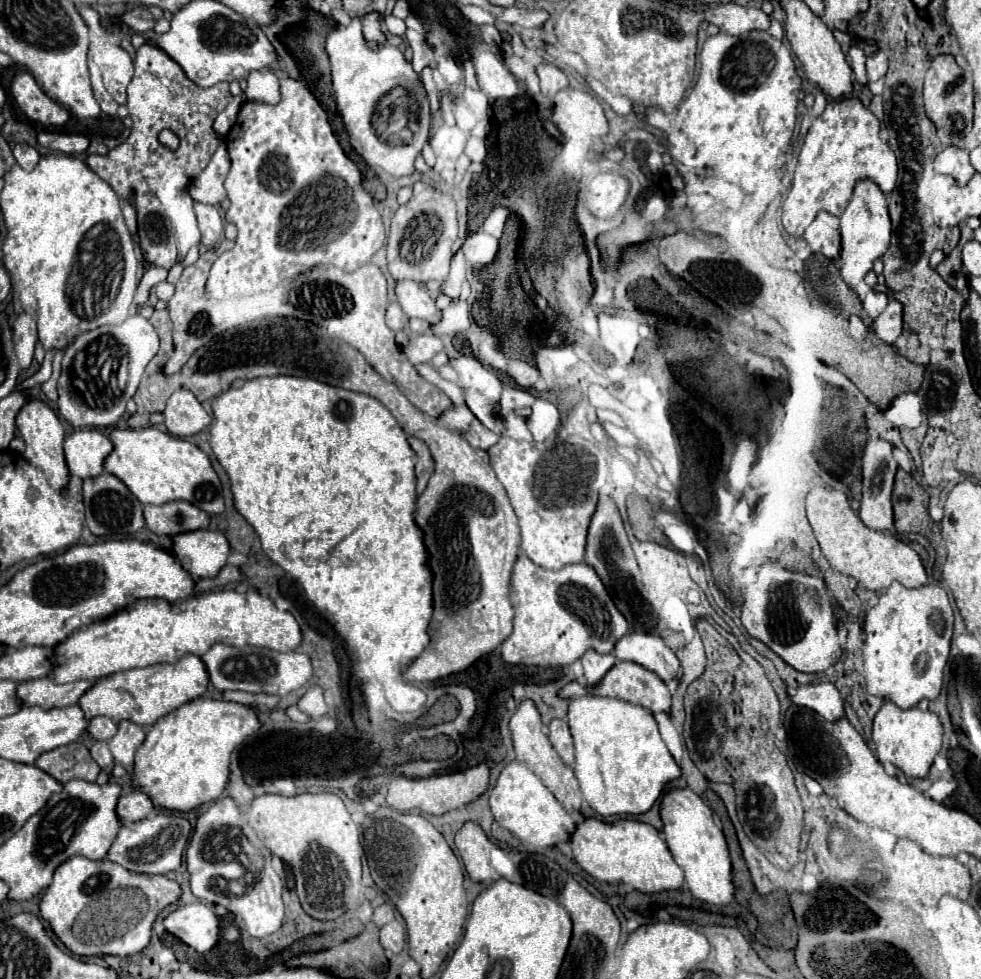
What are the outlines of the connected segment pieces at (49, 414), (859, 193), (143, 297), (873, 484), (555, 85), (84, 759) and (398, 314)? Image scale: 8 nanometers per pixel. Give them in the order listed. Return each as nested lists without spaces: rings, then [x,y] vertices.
[[[26,397],[26,403],[16,413],[16,429],[20,431],[20,435],[26,443],[24,459],[30,465],[40,467],[44,471],[44,475],[48,475],[48,481],[50,481],[52,487],[64,489],[64,481],[68,481],[70,473],[68,473],[68,467],[66,467],[66,461],[64,461],[64,451],[62,451],[64,427],[60,423],[56,411],[36,397]]]
[[[872,179],[856,181],[852,189],[850,203],[840,217],[840,237],[842,237],[842,277],[848,287],[854,287],[872,269],[872,263],[888,249],[890,243],[890,217],[884,191]]]
[[[142,251],[142,269],[144,269],[144,273],[142,273],[142,279],[138,283],[138,291],[136,291],[136,297],[134,297],[134,307],[144,305],[150,297],[150,289],[156,287],[160,281],[164,281],[166,275],[168,275],[166,269],[158,269],[156,265],[148,263],[144,251]]]
[[[868,441],[862,459],[862,501],[860,519],[866,527],[876,531],[894,533],[894,513],[892,513],[892,483],[896,475],[896,461],[892,457],[892,445],[888,441]]]
[[[546,61],[538,63],[538,65],[536,65],[536,75],[538,75],[538,79],[540,79],[540,91],[542,91],[546,97],[552,97],[552,95],[556,95],[560,89],[568,87],[568,79],[566,79],[564,71],[558,69],[558,67],[554,67],[552,63],[546,63]]]
[[[70,743],[48,753],[42,753],[36,759],[36,767],[60,781],[62,785],[70,779],[82,779],[94,783],[100,767],[90,757],[90,751],[82,743]]]
[[[390,303],[388,305],[388,311],[386,311],[386,325],[392,329],[392,331],[398,331],[398,329],[404,329],[408,323],[408,317],[404,315],[404,311],[400,309],[398,303]]]

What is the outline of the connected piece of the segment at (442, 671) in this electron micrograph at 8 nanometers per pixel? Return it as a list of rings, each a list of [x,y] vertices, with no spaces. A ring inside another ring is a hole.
[[[260,321],[248,329],[228,331],[198,351],[202,353],[200,359],[190,359],[182,373],[164,375],[160,349],[134,395],[138,411],[128,419],[132,429],[148,427],[150,413],[162,411],[168,397],[180,387],[190,389],[198,401],[204,403],[206,399],[218,397],[220,391],[226,391],[234,379],[254,379],[264,375],[310,377],[332,387],[344,385],[344,389],[378,399],[394,415],[404,433],[422,439],[428,445],[432,459],[436,461],[436,469],[424,493],[418,495],[414,509],[414,521],[422,529],[424,547],[428,551],[428,569],[434,577],[432,619],[428,625],[430,647],[404,669],[404,679],[434,681],[464,671],[508,637],[512,631],[508,581],[520,549],[520,529],[506,491],[488,463],[486,451],[470,447],[460,433],[438,425],[426,413],[416,409],[396,385],[386,383],[348,343],[322,335],[320,327],[304,321]]]

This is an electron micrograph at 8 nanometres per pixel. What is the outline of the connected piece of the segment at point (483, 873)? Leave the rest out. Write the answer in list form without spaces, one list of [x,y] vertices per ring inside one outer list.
[[[466,821],[456,833],[456,847],[462,863],[474,881],[494,881],[498,873],[490,865],[490,851],[494,843],[486,837],[482,827],[474,821]]]

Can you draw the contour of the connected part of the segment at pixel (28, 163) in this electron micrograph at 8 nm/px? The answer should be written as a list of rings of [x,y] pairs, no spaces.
[[[22,143],[22,145],[14,147],[14,159],[24,171],[32,171],[40,159],[40,153],[34,147],[30,147],[28,143]]]

